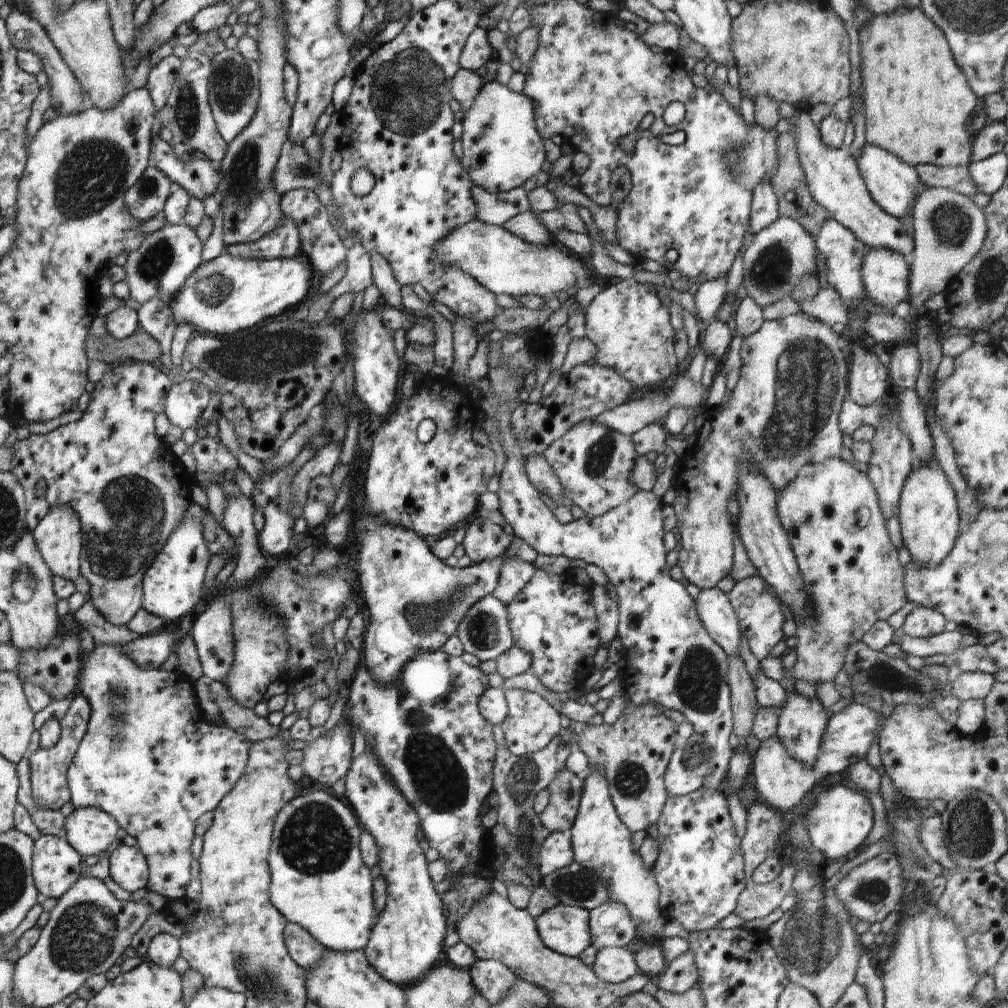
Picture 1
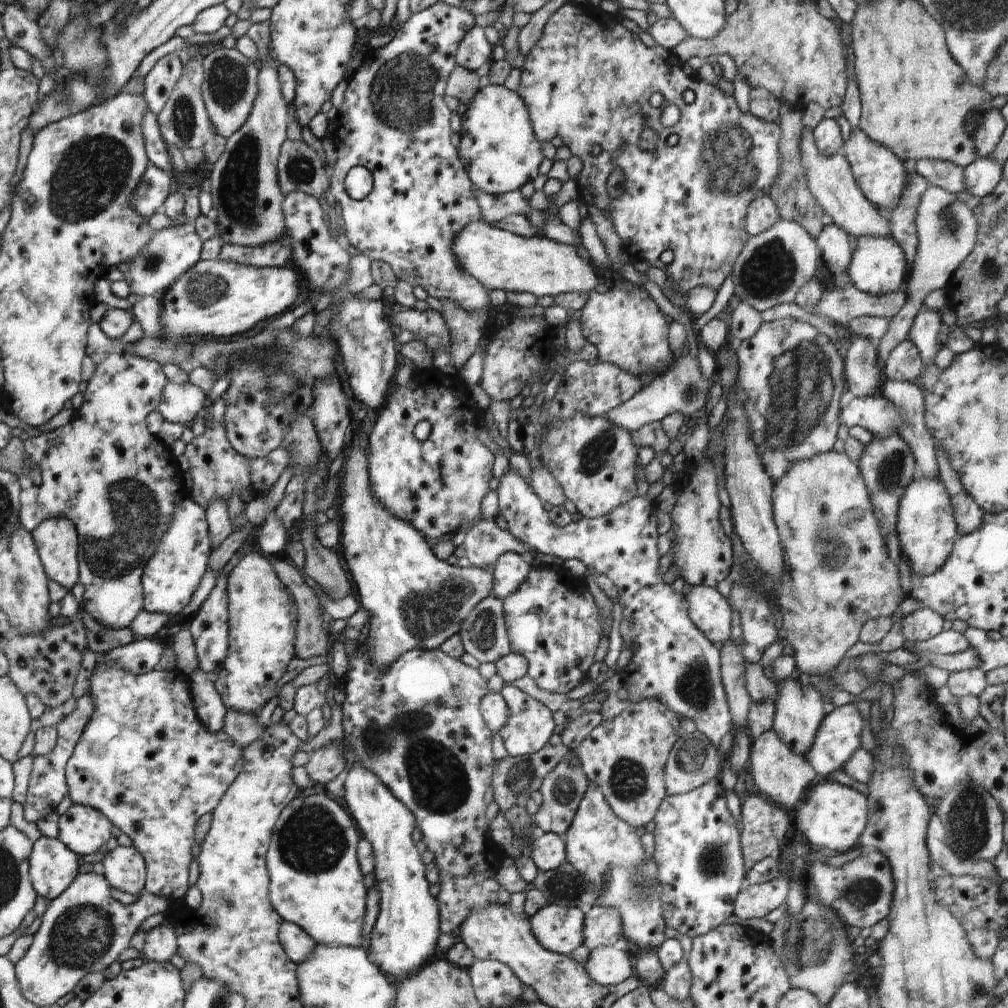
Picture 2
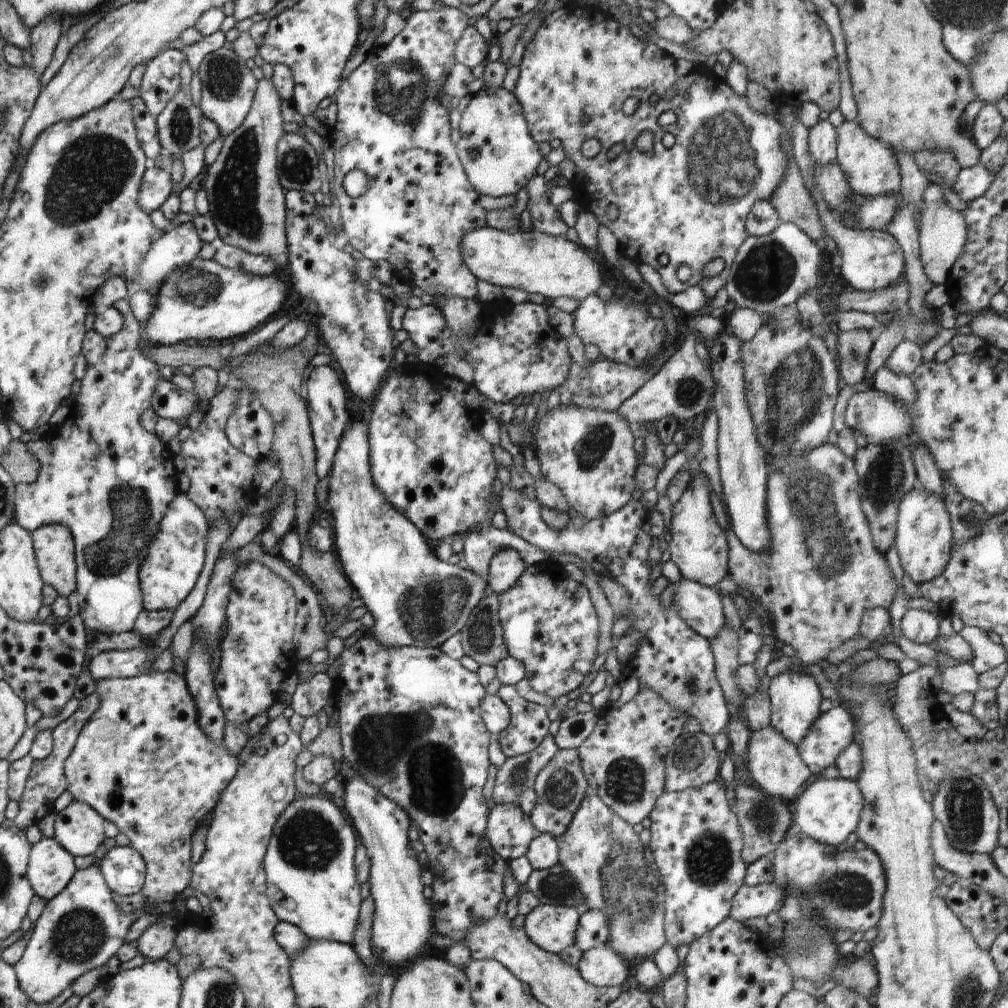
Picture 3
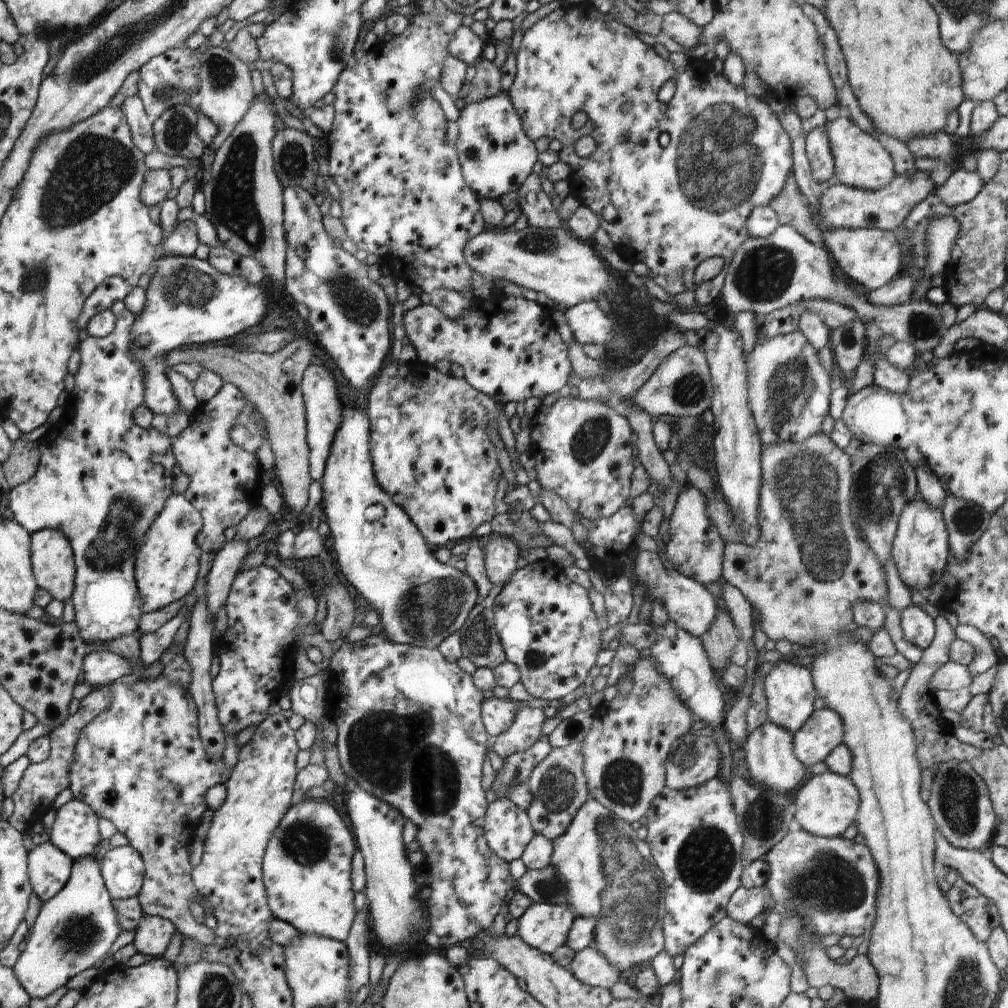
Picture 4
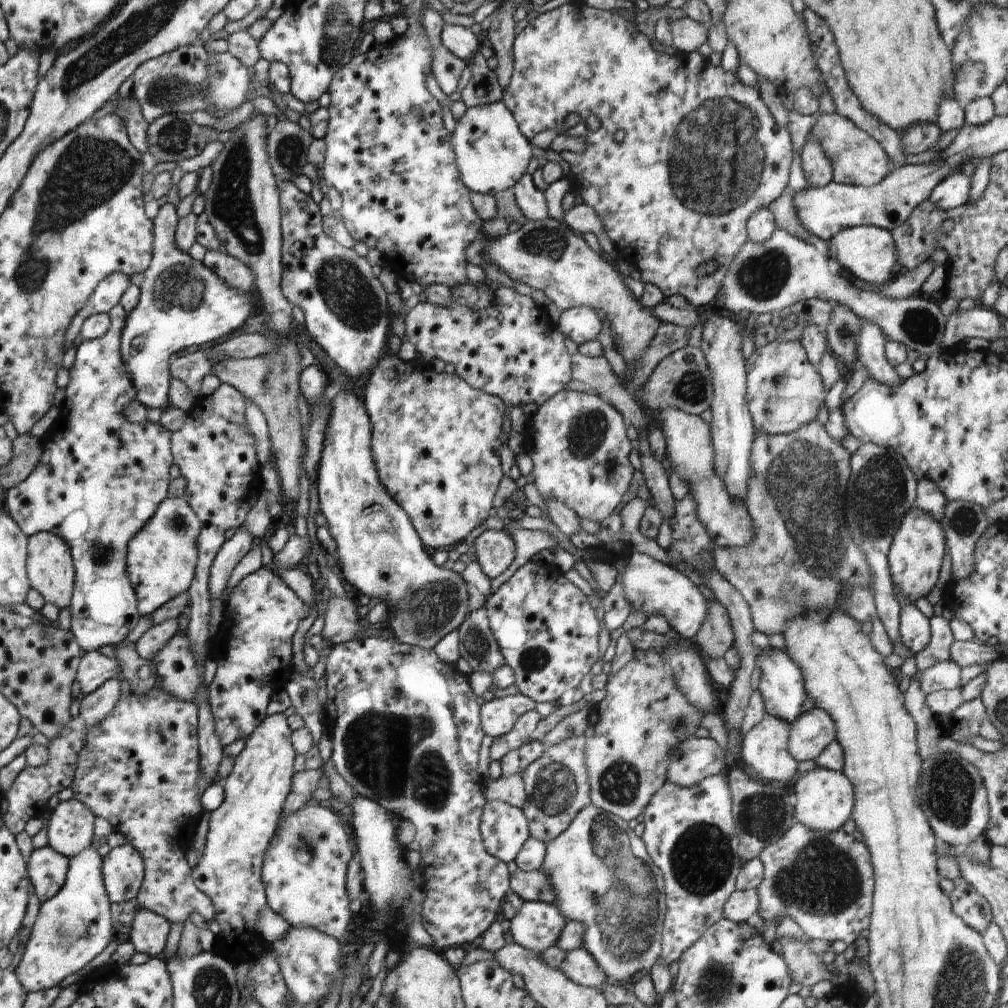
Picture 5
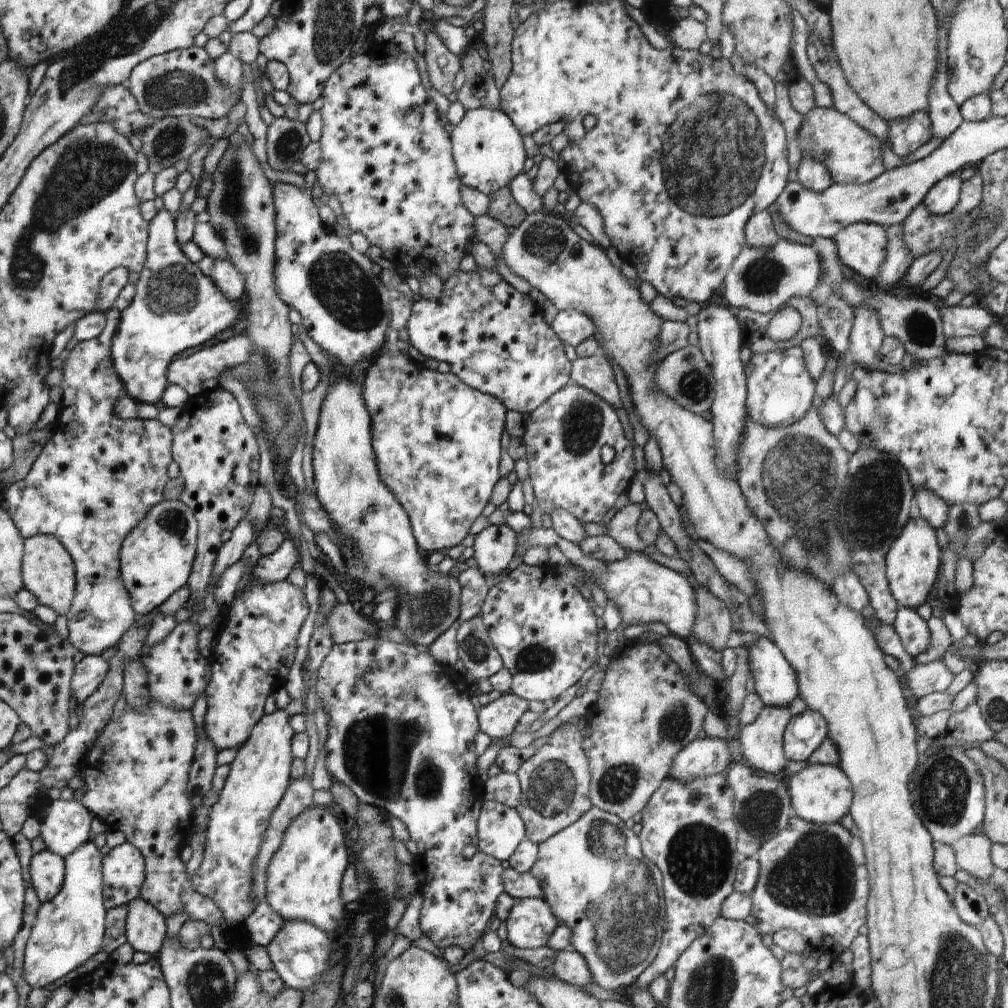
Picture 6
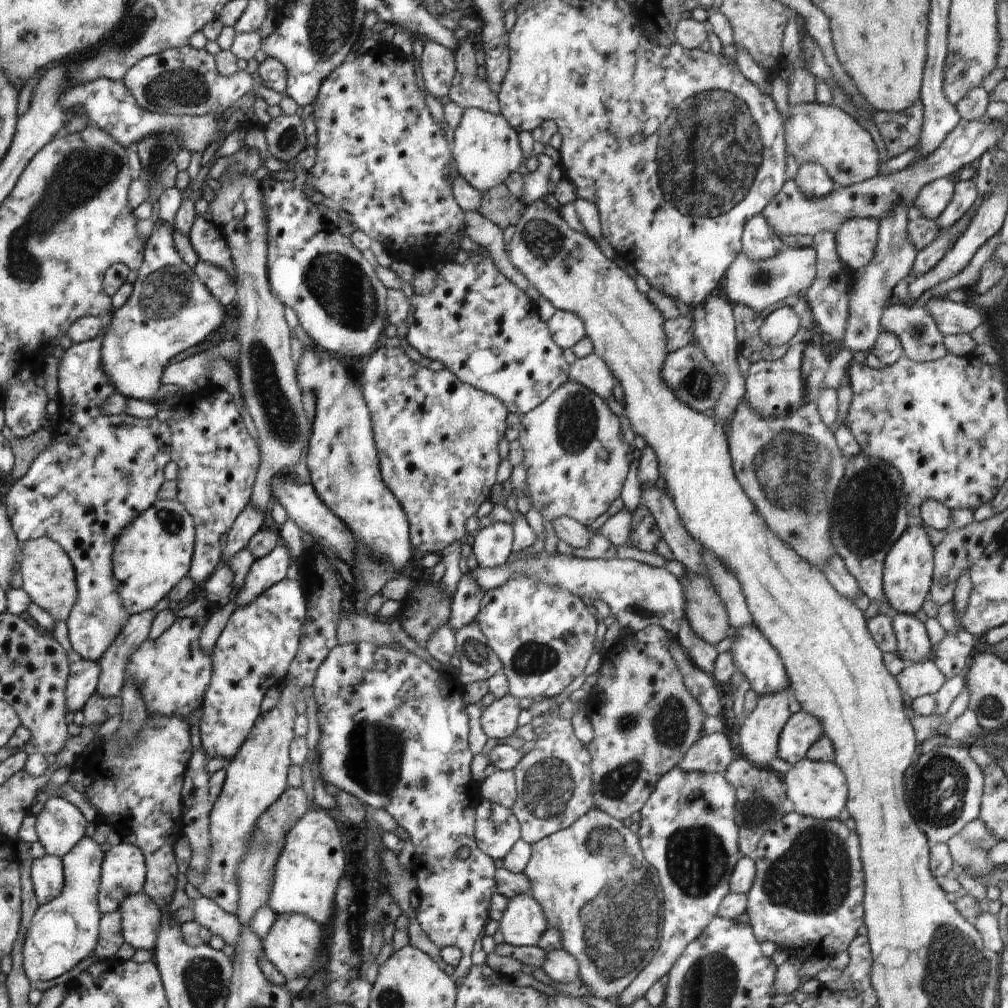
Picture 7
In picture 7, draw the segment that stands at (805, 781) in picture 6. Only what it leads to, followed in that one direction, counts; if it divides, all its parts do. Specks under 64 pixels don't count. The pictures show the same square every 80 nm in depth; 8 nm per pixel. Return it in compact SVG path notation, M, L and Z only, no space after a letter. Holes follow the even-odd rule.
M804 758L792 765L786 774L782 774L782 780L786 784L788 806L800 816L810 816L814 820L822 821L836 820L846 808L848 782L834 762L818 762Z

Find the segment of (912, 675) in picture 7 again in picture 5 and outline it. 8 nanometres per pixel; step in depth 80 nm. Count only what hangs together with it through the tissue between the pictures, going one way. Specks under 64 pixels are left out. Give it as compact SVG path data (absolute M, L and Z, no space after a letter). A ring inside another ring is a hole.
M951 659L933 664L925 671L917 671L917 681L925 695L934 691L958 688L960 679L961 667Z

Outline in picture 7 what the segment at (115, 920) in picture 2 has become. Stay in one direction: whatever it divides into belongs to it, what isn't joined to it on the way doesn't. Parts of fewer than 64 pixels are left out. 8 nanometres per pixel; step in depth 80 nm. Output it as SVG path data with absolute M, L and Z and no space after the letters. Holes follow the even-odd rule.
M84 836L73 851L61 858L64 862L65 887L61 896L36 910L24 945L23 968L28 982L50 981L69 972L89 958L98 944L100 920L100 864L104 858L102 848L92 836Z

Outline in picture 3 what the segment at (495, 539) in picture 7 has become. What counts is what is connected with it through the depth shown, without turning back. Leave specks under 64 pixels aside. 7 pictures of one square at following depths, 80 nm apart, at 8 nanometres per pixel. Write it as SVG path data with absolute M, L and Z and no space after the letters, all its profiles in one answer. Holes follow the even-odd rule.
M513 548L496 551L490 559L489 577L486 580L489 591L493 590L497 595L506 592L517 583L525 568L525 562L520 553Z

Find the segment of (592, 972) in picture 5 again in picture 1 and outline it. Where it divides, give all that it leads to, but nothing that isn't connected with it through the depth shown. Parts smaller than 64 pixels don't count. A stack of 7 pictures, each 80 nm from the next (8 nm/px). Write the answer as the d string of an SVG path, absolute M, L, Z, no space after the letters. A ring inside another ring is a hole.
M604 947L591 966L596 976L607 983L621 983L639 970L635 956L624 947Z

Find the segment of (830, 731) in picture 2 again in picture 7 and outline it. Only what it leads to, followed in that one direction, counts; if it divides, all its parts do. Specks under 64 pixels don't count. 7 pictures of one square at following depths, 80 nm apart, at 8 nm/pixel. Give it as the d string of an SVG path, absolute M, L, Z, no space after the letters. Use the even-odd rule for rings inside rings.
M802 710L791 714L778 738L777 758L794 765L806 758L806 752L823 735L824 728L816 716Z

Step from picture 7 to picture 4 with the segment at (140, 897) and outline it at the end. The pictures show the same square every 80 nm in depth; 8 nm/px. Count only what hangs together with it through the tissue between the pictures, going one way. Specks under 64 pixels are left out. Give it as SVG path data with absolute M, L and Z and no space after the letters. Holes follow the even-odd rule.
M143 914L135 928L133 940L137 952L148 958L162 957L174 934L172 923L171 920L156 915Z

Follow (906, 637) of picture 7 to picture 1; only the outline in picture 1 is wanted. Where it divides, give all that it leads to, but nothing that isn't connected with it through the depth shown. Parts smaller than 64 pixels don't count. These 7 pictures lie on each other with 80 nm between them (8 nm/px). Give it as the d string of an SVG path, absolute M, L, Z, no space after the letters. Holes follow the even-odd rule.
M917 607L911 611L900 629L900 631L911 637L928 638L946 630L947 620L931 608Z

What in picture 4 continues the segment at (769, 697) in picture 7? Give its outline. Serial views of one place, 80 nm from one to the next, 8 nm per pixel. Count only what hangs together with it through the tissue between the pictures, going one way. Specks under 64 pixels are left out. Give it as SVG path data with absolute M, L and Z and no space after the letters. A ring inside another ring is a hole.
M770 720L746 736L744 758L751 778L776 792L789 793L798 789L808 777L807 768L794 756L793 734Z

